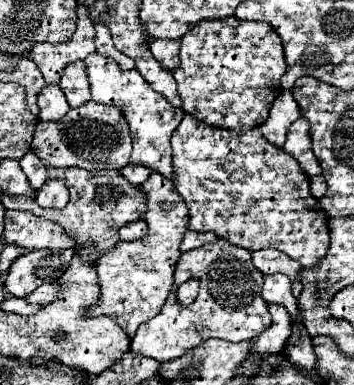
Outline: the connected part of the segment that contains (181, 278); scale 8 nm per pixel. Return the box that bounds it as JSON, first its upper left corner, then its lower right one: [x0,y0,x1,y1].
[130,239,270,363]

